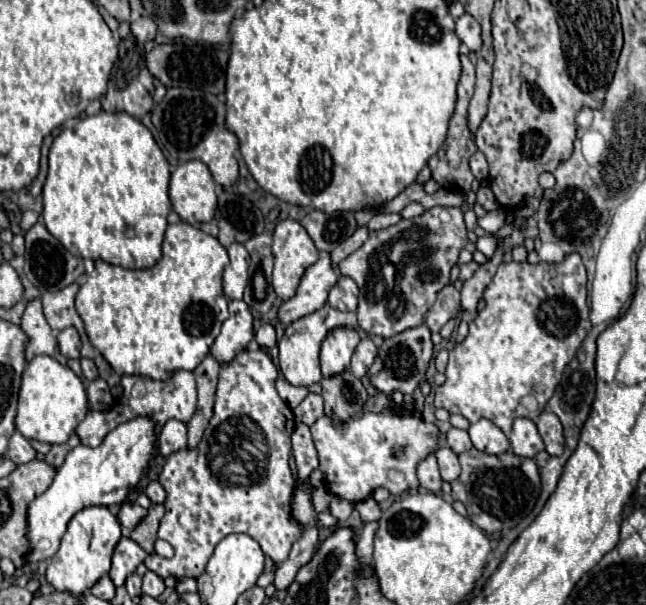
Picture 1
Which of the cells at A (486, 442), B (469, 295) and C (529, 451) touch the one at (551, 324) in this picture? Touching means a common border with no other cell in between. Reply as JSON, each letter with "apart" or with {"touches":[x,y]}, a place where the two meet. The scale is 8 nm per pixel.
{"A":{"touches":[493,424]},"B":{"touches":[491,279]},"C":{"touches":[518,418]}}

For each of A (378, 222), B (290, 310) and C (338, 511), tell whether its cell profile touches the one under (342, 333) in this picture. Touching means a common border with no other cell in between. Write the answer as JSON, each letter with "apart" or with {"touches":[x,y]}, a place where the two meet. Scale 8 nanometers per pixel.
{"A":"apart","B":"apart","C":"apart"}

